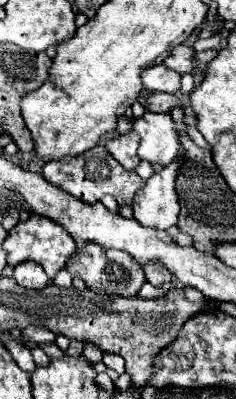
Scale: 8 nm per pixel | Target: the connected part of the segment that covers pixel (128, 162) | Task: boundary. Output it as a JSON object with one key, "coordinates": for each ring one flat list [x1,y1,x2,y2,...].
{"coordinates":[[130,131,126,135,116,135,114,139,106,141,106,149,112,153,112,157,124,167,124,169,136,169,140,163,140,157,136,153,140,143,140,137,136,131]]}

